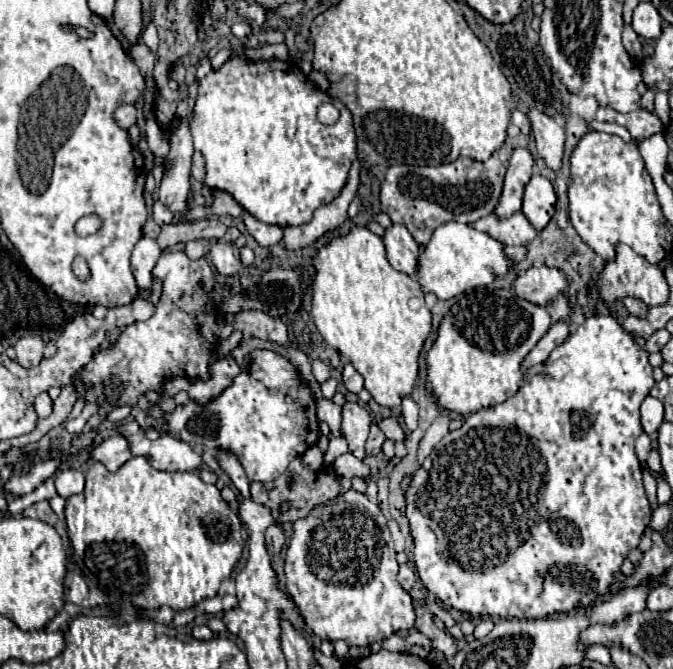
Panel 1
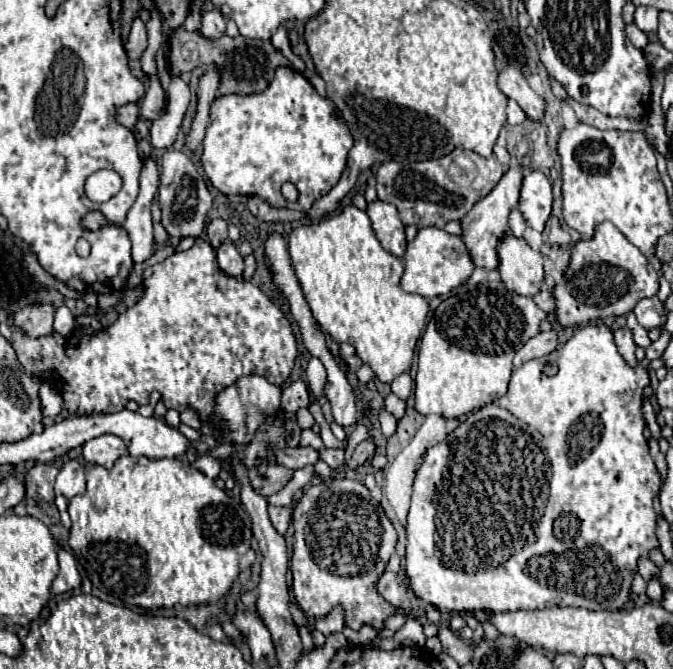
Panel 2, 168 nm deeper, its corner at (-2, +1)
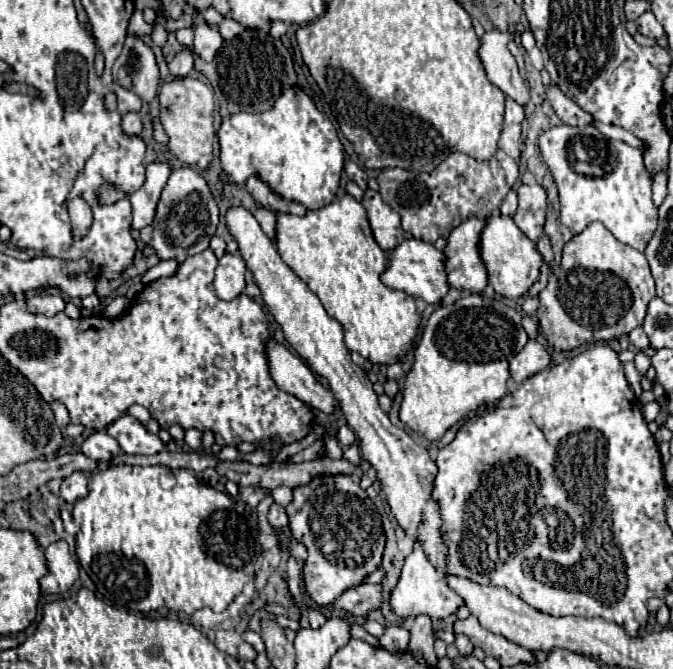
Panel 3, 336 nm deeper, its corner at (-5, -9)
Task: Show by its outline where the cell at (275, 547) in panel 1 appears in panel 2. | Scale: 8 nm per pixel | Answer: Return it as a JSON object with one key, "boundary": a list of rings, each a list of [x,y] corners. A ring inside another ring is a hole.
{"boundary":[[[268,507],[268,513],[270,513],[270,521],[274,529],[284,535],[290,525],[290,509],[288,507]]]}

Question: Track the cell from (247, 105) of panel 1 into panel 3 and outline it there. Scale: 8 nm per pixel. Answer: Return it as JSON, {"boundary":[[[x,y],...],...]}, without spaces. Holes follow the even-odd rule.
{"boundary":[[[299,87],[287,89],[265,113],[237,113],[225,119],[219,127],[219,145],[221,169],[229,175],[231,183],[243,185],[249,175],[259,175],[277,195],[299,201],[307,209],[319,209],[335,199],[343,171],[343,147],[333,123],[327,119],[325,113],[317,111],[311,97]]]}

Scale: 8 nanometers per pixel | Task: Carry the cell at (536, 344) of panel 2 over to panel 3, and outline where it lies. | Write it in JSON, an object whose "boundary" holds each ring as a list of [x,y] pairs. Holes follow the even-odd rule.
{"boundary":[[[529,341],[511,361],[509,375],[515,383],[523,383],[527,377],[543,371],[551,363],[549,351],[539,341]]]}

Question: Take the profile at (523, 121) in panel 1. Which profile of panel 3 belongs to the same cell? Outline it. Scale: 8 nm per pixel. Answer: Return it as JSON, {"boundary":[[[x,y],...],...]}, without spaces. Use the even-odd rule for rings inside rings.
{"boundary":[[[505,99],[505,123],[521,123],[525,119],[523,115],[523,107],[519,103],[515,103],[513,99]]]}

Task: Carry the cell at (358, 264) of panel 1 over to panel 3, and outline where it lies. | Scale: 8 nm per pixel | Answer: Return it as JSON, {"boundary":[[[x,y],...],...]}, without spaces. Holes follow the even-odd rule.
{"boundary":[[[349,193],[331,201],[325,207],[313,209],[299,217],[291,213],[277,213],[277,227],[275,227],[275,245],[281,259],[309,285],[309,289],[321,299],[325,311],[337,319],[343,327],[345,345],[349,351],[357,351],[371,363],[391,365],[399,361],[413,345],[419,327],[419,313],[415,309],[415,299],[405,295],[403,291],[393,291],[385,287],[379,275],[387,267],[387,253],[381,251],[377,241],[373,239],[365,207],[361,201],[353,199]]]}

